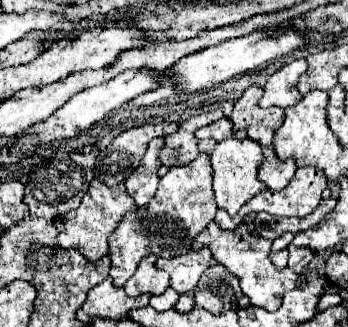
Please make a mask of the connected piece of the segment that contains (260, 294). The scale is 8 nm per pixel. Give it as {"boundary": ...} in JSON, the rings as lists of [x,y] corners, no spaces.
{"boundary":[[[214,221],[194,239],[192,249],[198,251],[202,247],[208,247],[214,255],[214,261],[224,265],[232,275],[236,275],[240,279],[240,287],[242,291],[250,297],[250,303],[268,311],[278,309],[278,305],[282,303],[282,295],[294,287],[304,287],[306,285],[306,277],[304,274],[294,273],[292,269],[284,267],[284,269],[276,269],[268,255],[270,255],[270,239],[258,237],[258,231],[254,227],[254,223],[240,223],[234,231],[222,231]]]}

